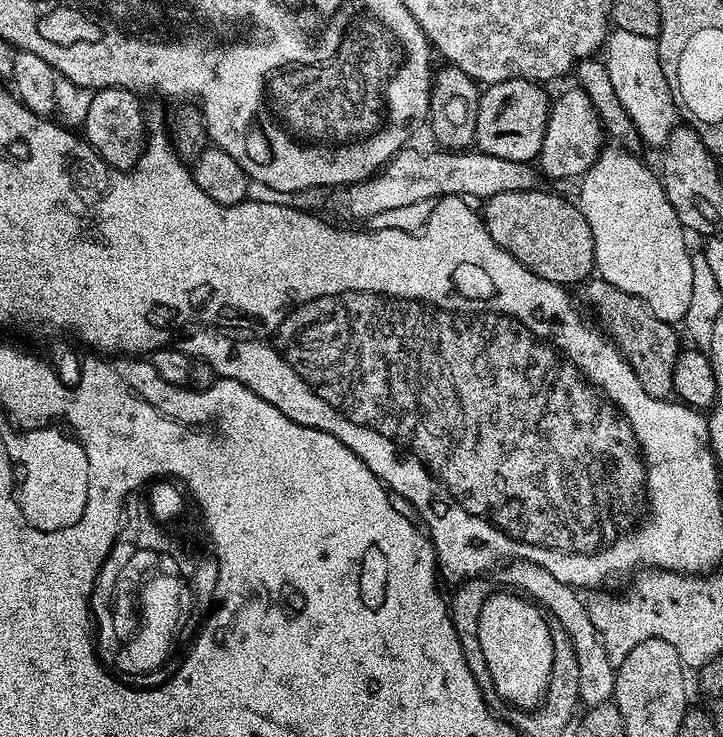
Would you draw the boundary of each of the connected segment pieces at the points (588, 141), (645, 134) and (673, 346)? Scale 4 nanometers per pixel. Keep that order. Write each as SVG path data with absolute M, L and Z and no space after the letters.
M579 86L564 91L551 103L547 134L543 136L543 148L538 157L538 166L552 178L583 177L604 149L606 138L604 127L589 96Z
M613 29L605 41L606 68L619 100L635 124L643 141L657 148L667 143L669 134L677 125L675 93L669 88L658 58L657 44L653 37Z
M592 278L583 285L582 291L585 302L592 304L597 318L601 320L599 323L603 331L620 349L634 370L638 382L642 382L642 390L646 390L646 394L656 400L671 397L674 366L682 350L682 343L680 344L679 338L676 337L677 329L665 320L658 319L646 301L634 298L634 294L626 294L626 290L618 290L618 286L610 286L610 282Z

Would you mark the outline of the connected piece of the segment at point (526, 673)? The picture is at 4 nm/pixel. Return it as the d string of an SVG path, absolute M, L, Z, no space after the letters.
M493 591L478 618L486 674L502 699L524 710L537 709L552 677L554 632L547 615L533 601L508 592Z

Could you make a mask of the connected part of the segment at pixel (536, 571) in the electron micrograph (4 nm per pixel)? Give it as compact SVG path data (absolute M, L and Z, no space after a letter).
M514 560L505 563L503 568L505 582L513 584L513 586L508 586L531 597L556 624L560 623L559 627L568 636L568 643L572 645L574 654L578 658L580 704L591 706L609 703L613 699L615 690L616 668L610 662L600 635L594 630L594 622L590 622L587 603L583 599L580 601L581 593L566 582L558 582L558 578L554 578L554 574L550 574L550 570L529 560Z

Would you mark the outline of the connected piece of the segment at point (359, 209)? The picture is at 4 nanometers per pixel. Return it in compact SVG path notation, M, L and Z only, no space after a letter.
M405 146L401 152L388 161L383 168L367 180L349 184L340 194L332 198L332 212L344 220L371 221L374 214L397 209L398 206L412 206L414 202L432 200L441 196L463 196L476 194L485 201L489 196L503 192L527 192L533 187L531 163L510 158L498 158L479 150L454 152L435 150L423 152L420 148Z

